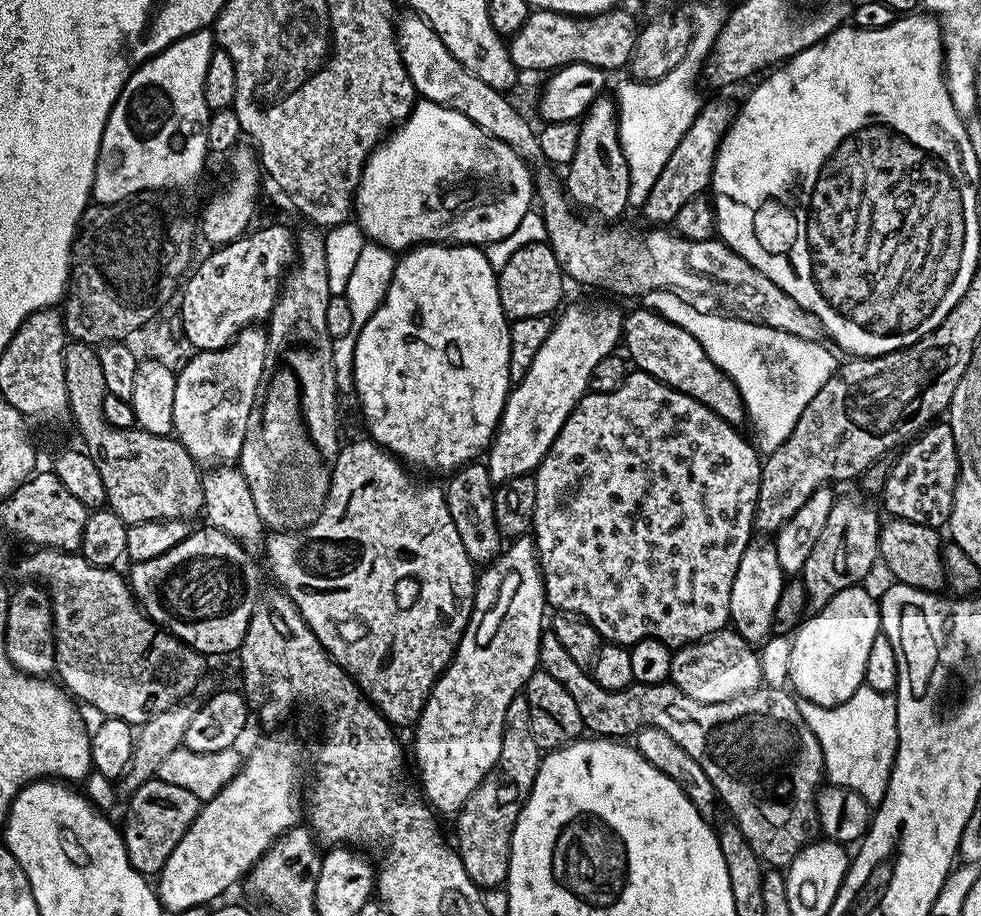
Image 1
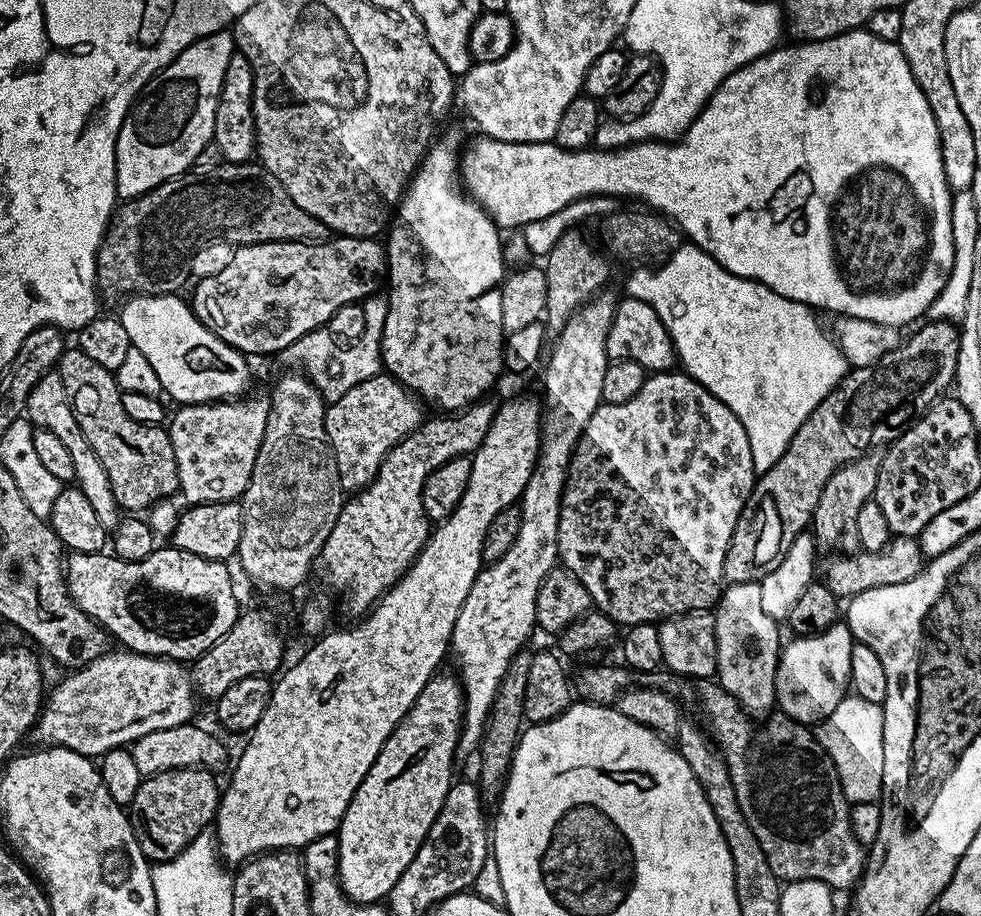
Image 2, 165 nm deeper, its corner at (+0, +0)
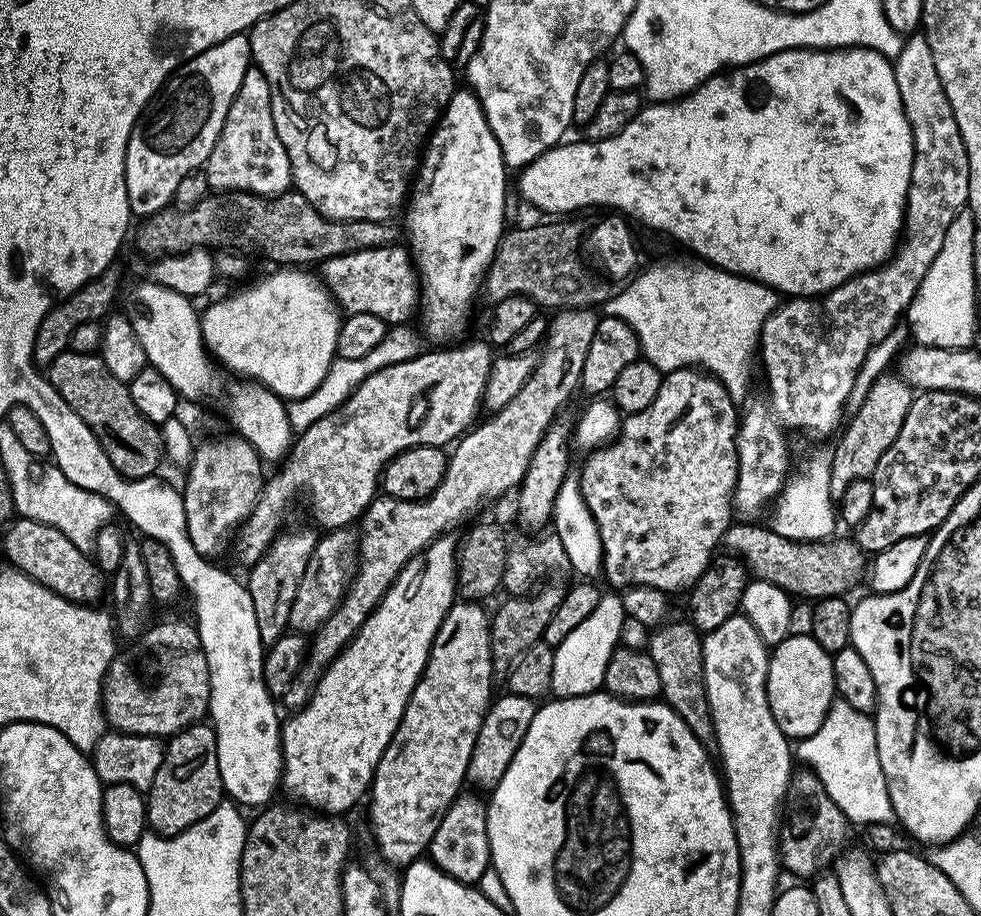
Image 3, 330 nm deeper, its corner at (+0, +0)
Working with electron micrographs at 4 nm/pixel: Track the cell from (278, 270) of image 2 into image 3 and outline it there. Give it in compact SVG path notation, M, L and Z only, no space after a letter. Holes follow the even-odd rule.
M407 247L367 248L354 254L342 254L319 265L324 287L347 315L374 314L389 325L413 319L420 304L420 282L414 261Z

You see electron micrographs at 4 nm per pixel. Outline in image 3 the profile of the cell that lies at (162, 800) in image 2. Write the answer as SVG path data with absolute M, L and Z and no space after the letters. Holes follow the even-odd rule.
M208 722L192 724L189 728L183 728L181 732L177 732L167 741L162 766L158 766L152 785L146 790L148 828L158 836L177 836L179 832L185 832L190 826L202 822L202 818L206 818L206 814L213 812L225 796L222 774L218 770L216 730Z

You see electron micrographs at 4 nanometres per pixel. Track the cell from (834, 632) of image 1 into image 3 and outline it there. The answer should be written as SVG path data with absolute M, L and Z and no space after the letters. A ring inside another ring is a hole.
M790 634L781 644L771 649L768 657L768 677L766 678L766 690L768 691L768 705L774 714L774 722L778 722L778 730L787 736L789 741L799 742L807 736L819 733L822 722L826 719L830 706L837 699L834 686L834 670L832 669L832 656L814 642L810 634L796 636Z

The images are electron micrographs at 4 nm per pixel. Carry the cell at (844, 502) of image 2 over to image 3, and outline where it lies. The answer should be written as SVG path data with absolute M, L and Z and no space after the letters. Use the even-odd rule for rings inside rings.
M882 374L872 383L868 393L864 395L864 400L855 409L852 421L850 416L843 425L836 448L831 449L830 494L834 498L846 494L846 490L854 482L872 477L878 466L878 458L882 458L882 454L890 450L894 438L898 438L898 430L902 430L902 422L906 422L906 414L913 399L914 389L899 374Z

